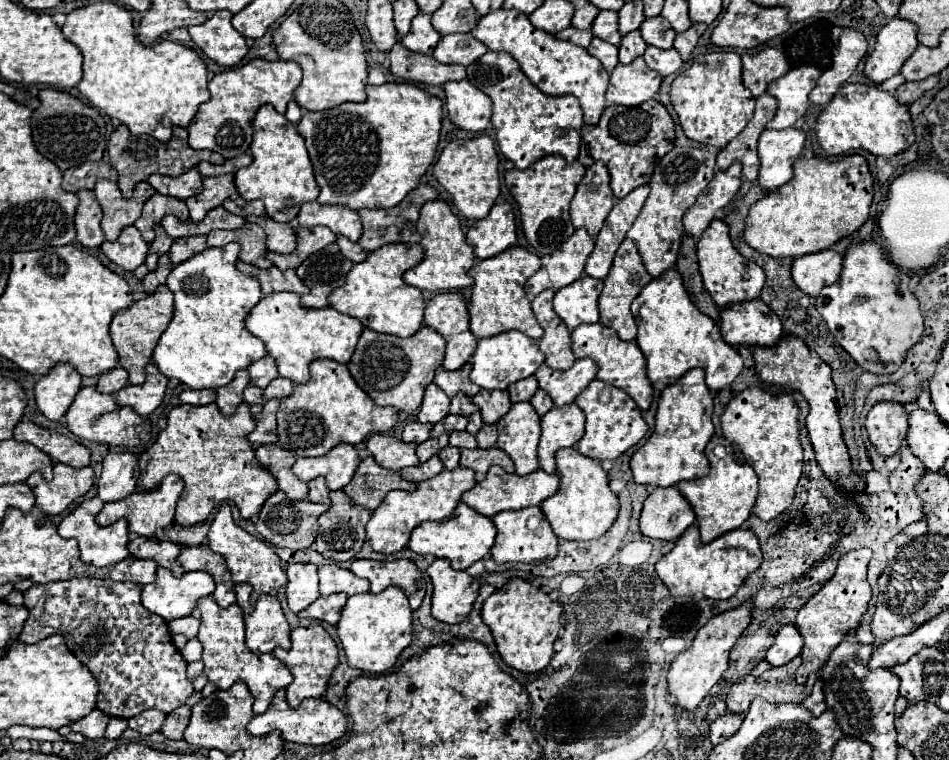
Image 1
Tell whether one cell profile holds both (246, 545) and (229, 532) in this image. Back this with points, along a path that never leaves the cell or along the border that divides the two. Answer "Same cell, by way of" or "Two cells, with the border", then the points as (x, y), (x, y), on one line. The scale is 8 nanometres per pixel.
Same cell, by way of (240, 534)

